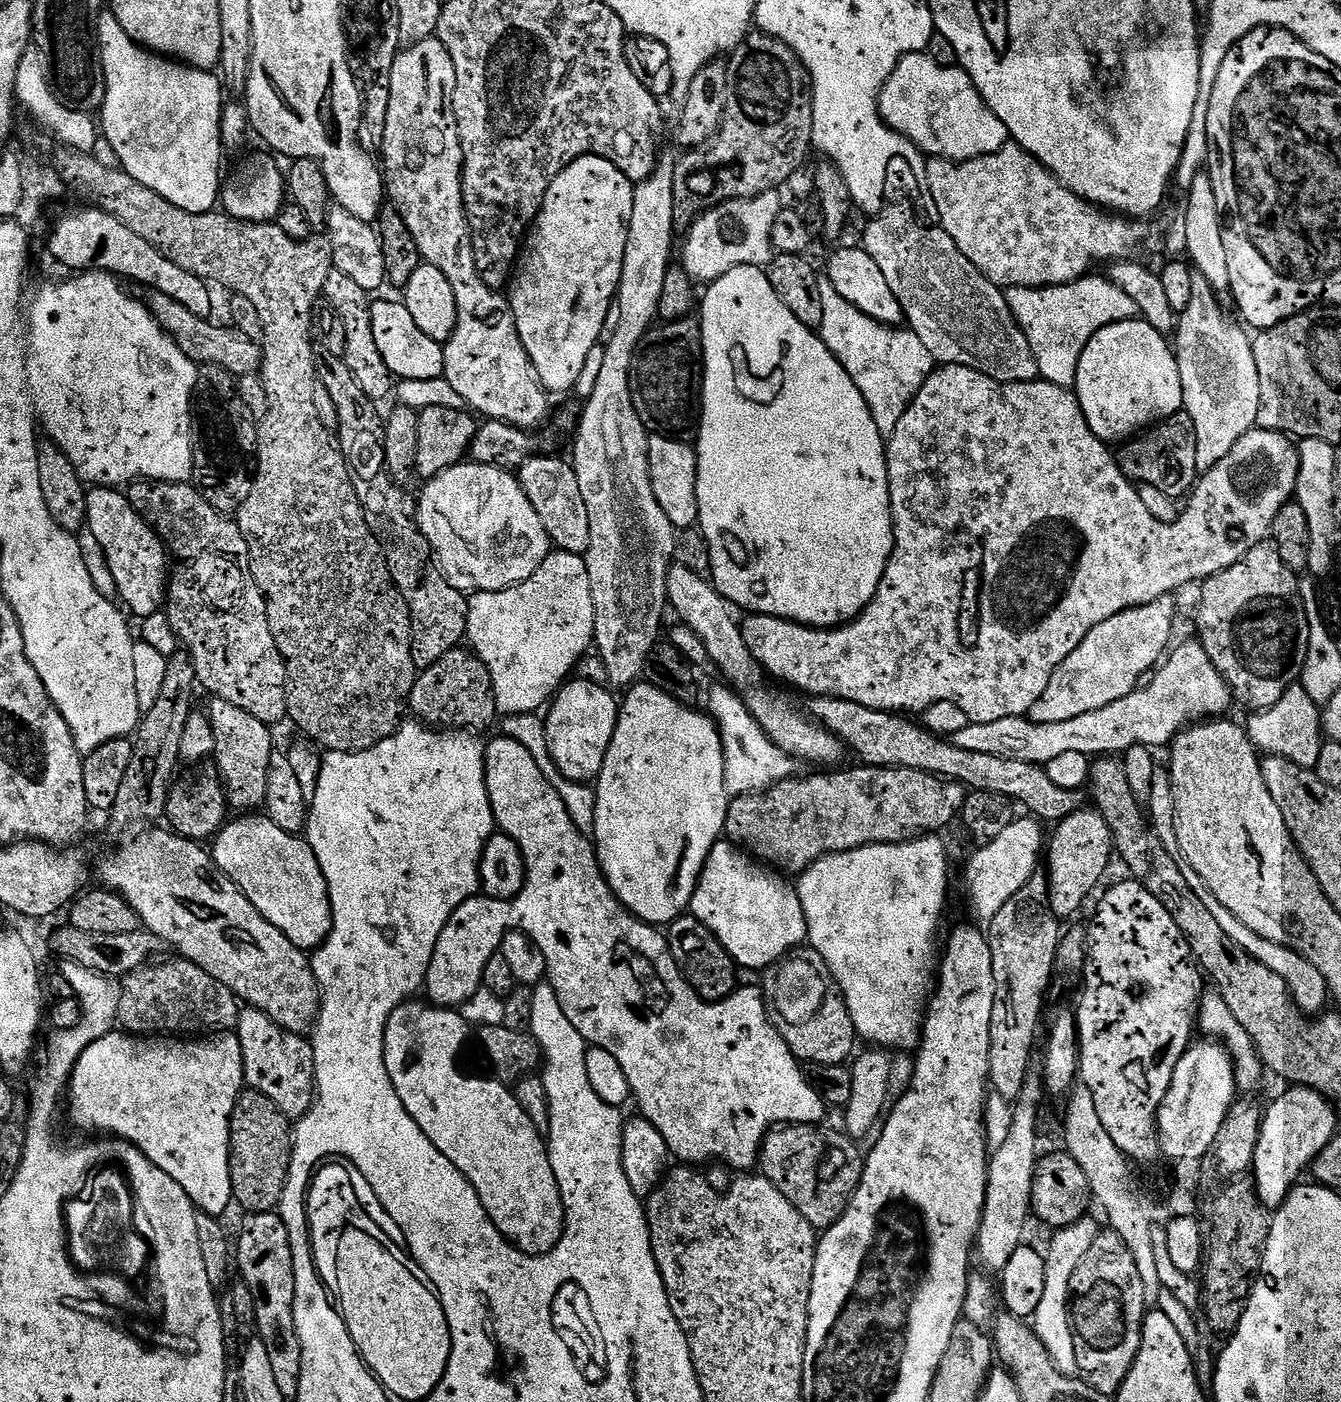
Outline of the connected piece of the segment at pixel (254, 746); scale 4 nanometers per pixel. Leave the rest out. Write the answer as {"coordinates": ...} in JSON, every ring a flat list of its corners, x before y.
{"coordinates":[[213,699,211,703,206,715,214,730,214,767,224,785,226,803,229,809,241,808,241,813,255,813,263,809,266,802,266,774,270,774,270,758,274,751,273,729,230,702]]}

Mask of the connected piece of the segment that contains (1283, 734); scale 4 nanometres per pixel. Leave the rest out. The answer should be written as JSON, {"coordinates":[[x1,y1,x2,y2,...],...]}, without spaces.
{"coordinates":[[1297,682,1274,702,1274,706,1256,710,1246,723,1248,737,1261,753,1281,756,1303,768,1315,769,1322,745,1322,708,1306,694,1303,684]]}

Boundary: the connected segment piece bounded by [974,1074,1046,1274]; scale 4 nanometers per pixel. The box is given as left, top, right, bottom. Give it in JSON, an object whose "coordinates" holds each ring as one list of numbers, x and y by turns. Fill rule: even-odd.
{"coordinates":[[1030,1074,1022,1094,1014,1101,1012,1109,1012,1129,1006,1146,991,1153,988,1161,988,1181,986,1182,986,1202,982,1212,982,1222,976,1235,975,1255,990,1271,1003,1273,1006,1262,1014,1258,1014,1250,1025,1243,1024,1231,1032,1216,1032,1184,1036,1180,1036,1162,1040,1136,1036,1133,1036,1123,1040,1120,1040,1103,1046,1100,1043,1075]]}

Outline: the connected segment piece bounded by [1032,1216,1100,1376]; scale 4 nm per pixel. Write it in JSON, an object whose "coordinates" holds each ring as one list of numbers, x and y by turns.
{"coordinates":[[1092,1216,1084,1217,1066,1228,1057,1229,1052,1234,1053,1238,1048,1250,1044,1252,1044,1265,1046,1266,1045,1293,1042,1294,1042,1299,1038,1302,1038,1310,1032,1317,1033,1332,1046,1346,1046,1350,1055,1365,1058,1366,1059,1372,1067,1376,1078,1374,1071,1322,1069,1282,1070,1278,1073,1277,1074,1270,1082,1262,1083,1255,1090,1250,1090,1247,1094,1244,1094,1238,1100,1231,1100,1225,1093,1218]]}

